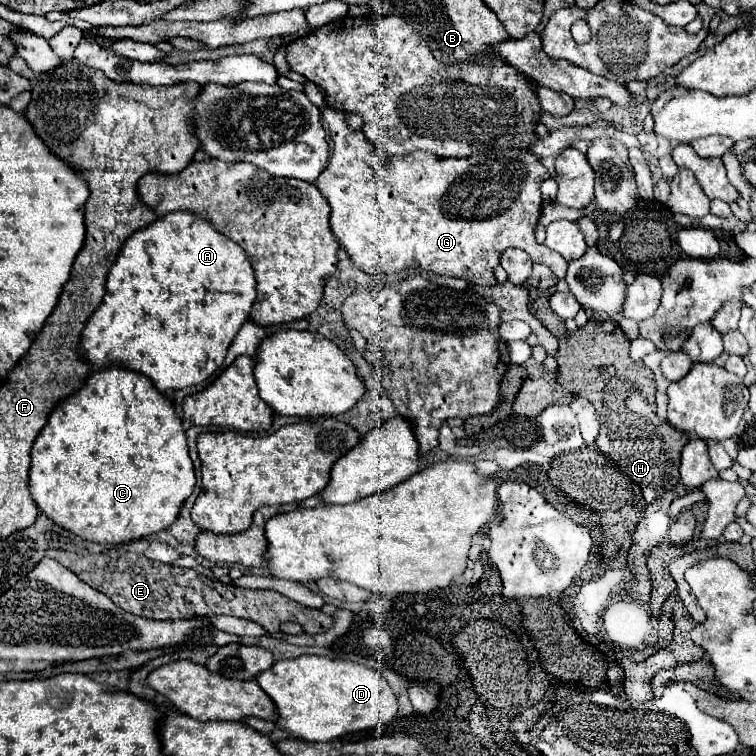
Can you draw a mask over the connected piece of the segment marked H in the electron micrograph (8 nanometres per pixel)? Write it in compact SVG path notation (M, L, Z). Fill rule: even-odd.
M588 321L566 339L560 339L554 359L558 363L558 383L580 397L586 391L586 399L596 407L600 435L594 445L614 465L620 465L620 497L628 507L634 513L644 513L664 493L676 493L676 499L686 495L688 489L680 483L678 467L680 451L690 437L656 417L654 375L644 361L630 357L630 341L620 325L612 321Z

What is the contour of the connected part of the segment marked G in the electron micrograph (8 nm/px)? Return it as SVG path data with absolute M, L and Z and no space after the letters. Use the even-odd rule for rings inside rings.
M326 107L324 121L330 125L334 149L324 173L320 173L316 187L332 207L330 227L342 249L346 249L352 263L366 275L400 275L412 267L430 271L434 275L458 277L480 287L496 285L494 269L508 247L530 249L536 263L548 265L557 279L564 279L568 261L558 253L542 247L534 239L534 229L542 209L540 183L550 175L536 155L522 149L476 153L464 159L438 159L432 153L414 151L406 157L386 157L376 149L362 131L352 131L346 125L344 113Z

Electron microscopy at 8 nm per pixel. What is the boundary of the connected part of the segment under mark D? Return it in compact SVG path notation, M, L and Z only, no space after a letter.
M300 655L296 659L280 659L274 663L272 669L260 673L256 681L276 705L278 717L274 725L288 731L292 737L298 737L304 741L332 741L348 733L380 727L390 723L398 711L396 695L382 675L378 675L374 669L366 665L344 661L344 659L330 659L330 657L318 657L318 655Z

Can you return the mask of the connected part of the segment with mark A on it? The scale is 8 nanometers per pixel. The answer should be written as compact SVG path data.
M170 213L168 217L156 219L148 229L138 229L136 233L132 233L132 237L128 237L128 241L124 243L124 249L120 249L120 257L116 259L116 265L112 265L112 269L108 273L106 295L104 295L100 307L90 317L90 321L88 321L86 329L84 329L84 339L82 339L84 355L98 369L100 367L108 367L112 363L118 363L118 365L124 365L126 369L138 371L138 373L146 375L148 379L152 379L156 389L162 391L162 393L168 393L168 391L174 391L174 389L192 387L196 383L206 381L214 371L220 369L220 365L224 363L226 351L228 351L230 343L234 341L238 329L250 317L254 299L256 299L254 269L252 269L252 263L250 263L248 255L244 253L244 249L240 249L240 245L236 245L234 241L228 241L228 237L216 233L216 229L212 229L212 225L208 225L206 221L200 221L200 217L192 217L192 213Z

